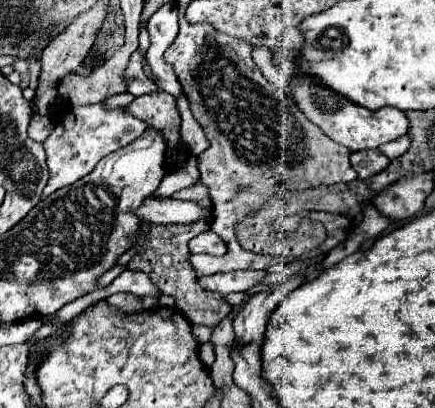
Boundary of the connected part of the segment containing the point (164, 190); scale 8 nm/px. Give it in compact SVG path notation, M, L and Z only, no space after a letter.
M194 155L189 157L190 163L185 161L177 170L164 176L154 193L156 197L171 197L176 191L193 186L199 182L197 158Z

